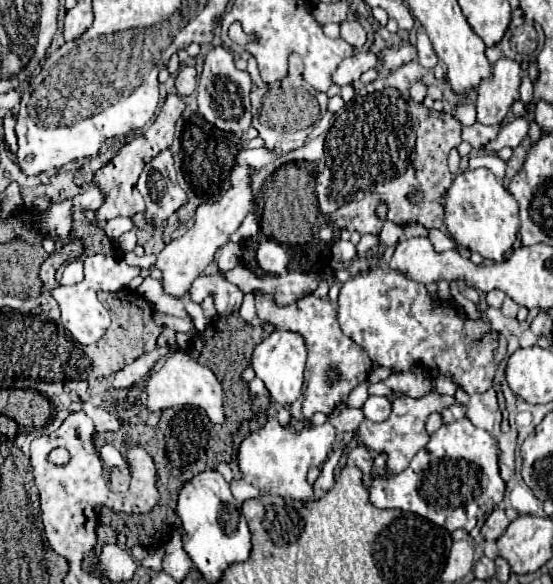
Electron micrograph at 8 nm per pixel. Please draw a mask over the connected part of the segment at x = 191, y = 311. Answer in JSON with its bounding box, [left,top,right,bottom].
[185,301,208,333]

